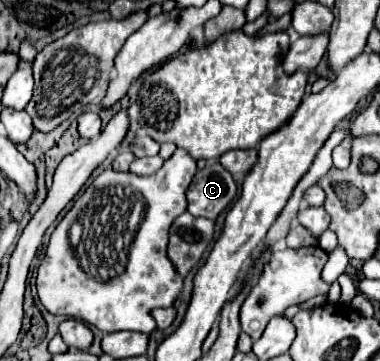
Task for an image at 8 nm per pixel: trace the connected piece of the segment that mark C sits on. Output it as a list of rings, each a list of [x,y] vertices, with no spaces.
[[[210,161],[192,179],[186,193],[188,211],[196,217],[216,219],[236,199],[236,193],[238,187],[232,175],[218,161]]]

